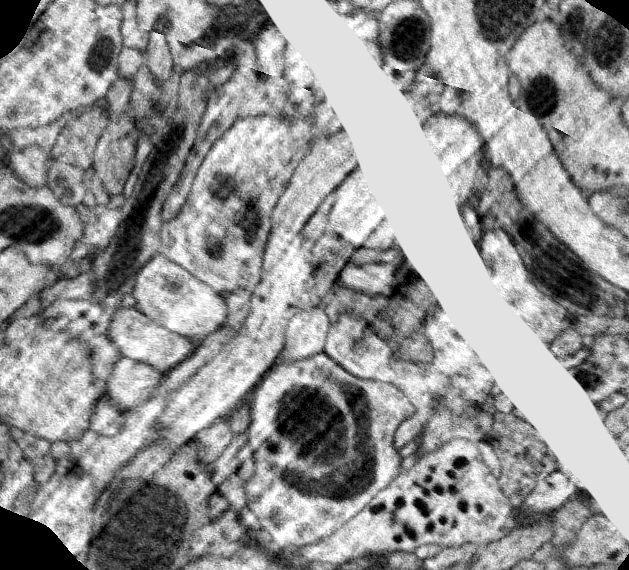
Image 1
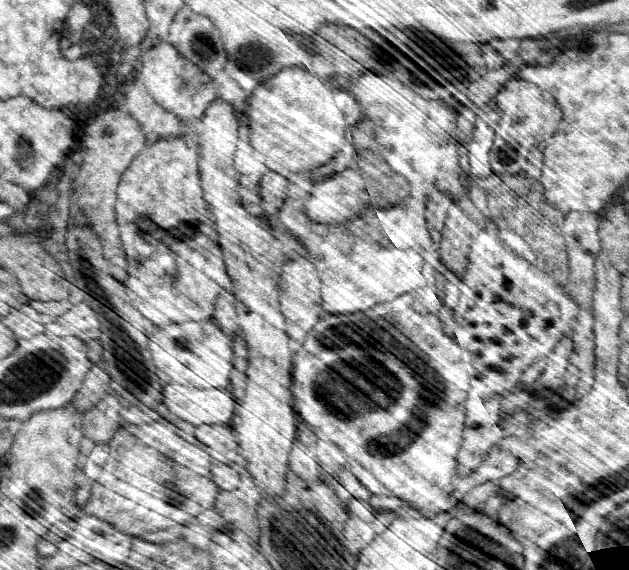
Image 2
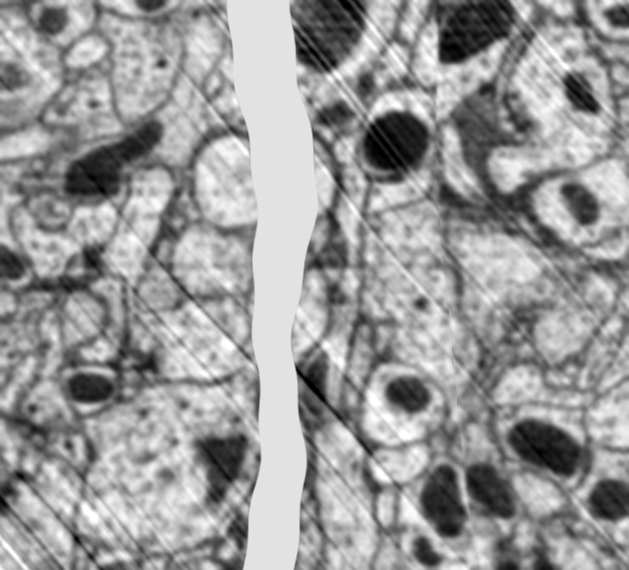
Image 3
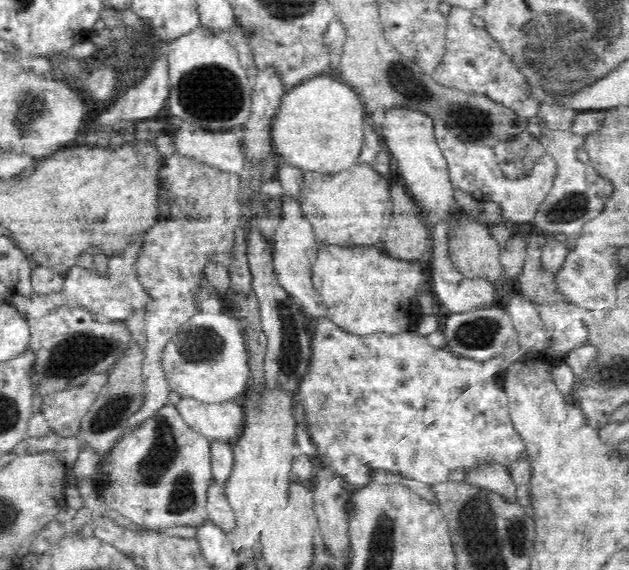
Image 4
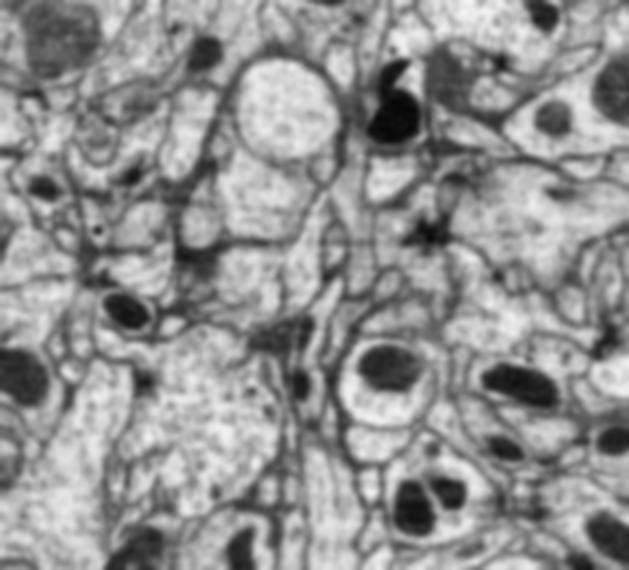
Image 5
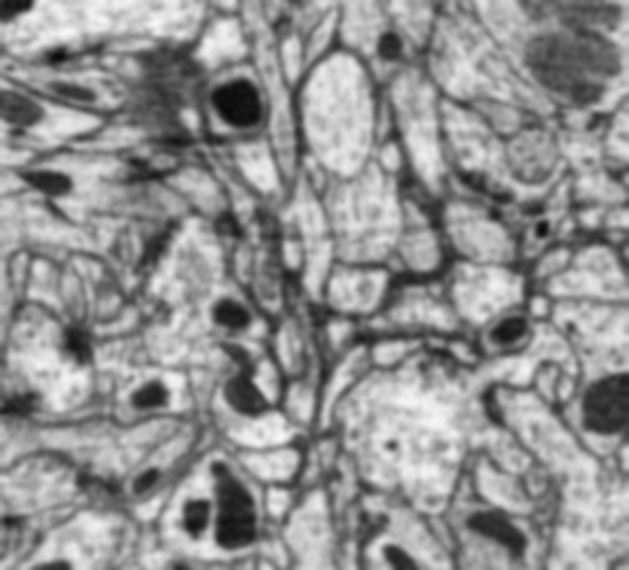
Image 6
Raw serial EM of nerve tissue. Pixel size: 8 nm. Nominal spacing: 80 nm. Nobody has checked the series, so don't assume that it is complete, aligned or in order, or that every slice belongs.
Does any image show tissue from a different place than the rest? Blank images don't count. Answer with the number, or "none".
none

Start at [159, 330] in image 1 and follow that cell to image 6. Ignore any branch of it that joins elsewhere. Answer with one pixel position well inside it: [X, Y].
[282, 466]

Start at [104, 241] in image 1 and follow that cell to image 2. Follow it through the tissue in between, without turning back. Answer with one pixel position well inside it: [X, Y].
[81, 321]

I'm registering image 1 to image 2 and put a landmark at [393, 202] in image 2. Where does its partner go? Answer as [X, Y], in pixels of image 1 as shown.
[412, 355]

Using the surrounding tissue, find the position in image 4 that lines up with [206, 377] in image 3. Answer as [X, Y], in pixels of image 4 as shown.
[360, 326]

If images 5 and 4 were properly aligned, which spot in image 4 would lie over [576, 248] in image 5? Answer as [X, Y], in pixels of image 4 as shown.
[27, 236]

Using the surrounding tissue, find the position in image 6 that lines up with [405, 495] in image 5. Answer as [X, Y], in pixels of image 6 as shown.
[241, 510]

